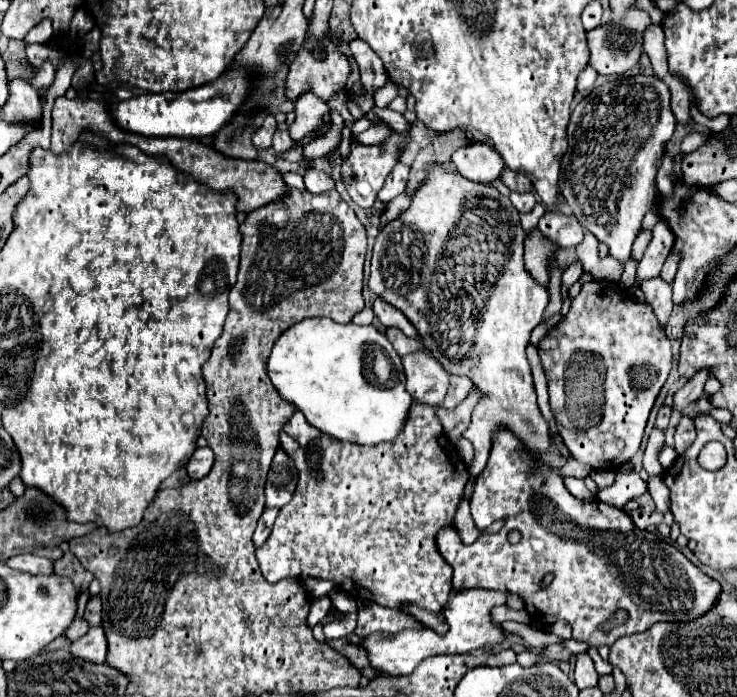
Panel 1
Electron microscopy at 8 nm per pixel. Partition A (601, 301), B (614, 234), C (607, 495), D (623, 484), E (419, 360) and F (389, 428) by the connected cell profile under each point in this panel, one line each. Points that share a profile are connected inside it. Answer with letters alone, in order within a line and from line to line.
A
B
C D
E
F

